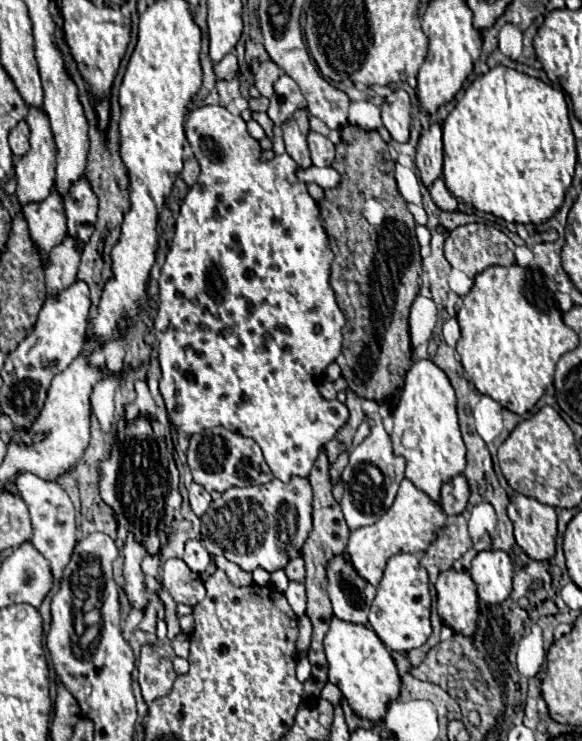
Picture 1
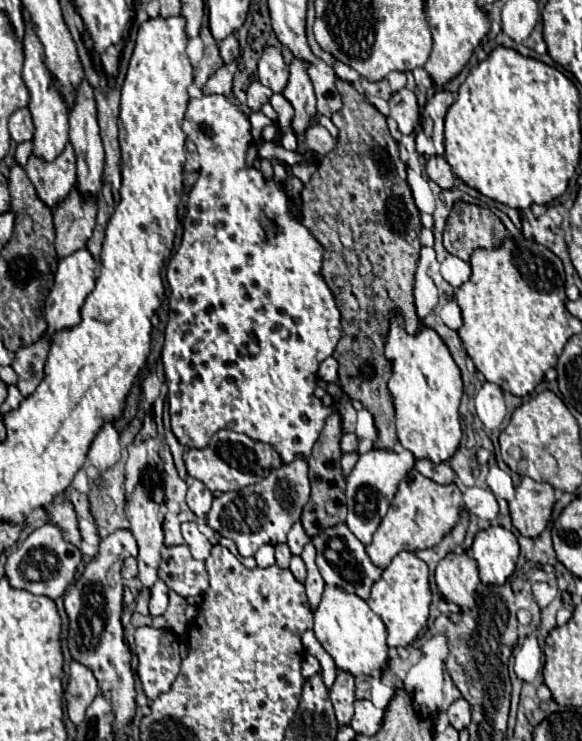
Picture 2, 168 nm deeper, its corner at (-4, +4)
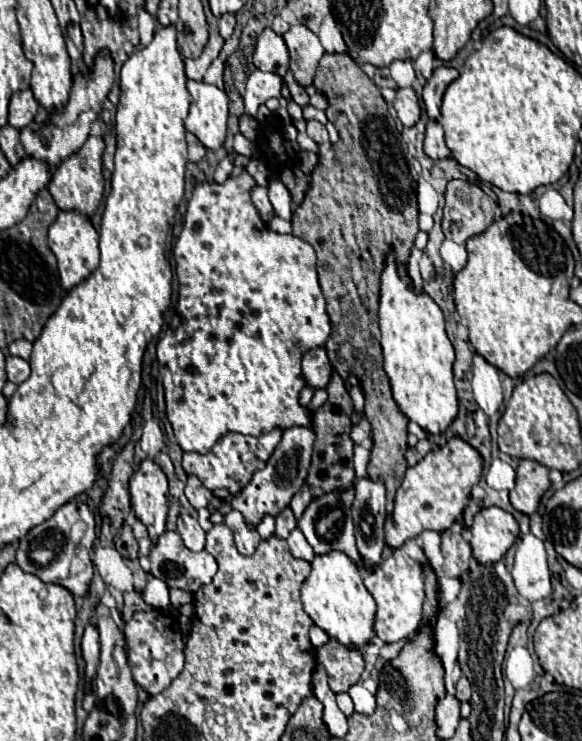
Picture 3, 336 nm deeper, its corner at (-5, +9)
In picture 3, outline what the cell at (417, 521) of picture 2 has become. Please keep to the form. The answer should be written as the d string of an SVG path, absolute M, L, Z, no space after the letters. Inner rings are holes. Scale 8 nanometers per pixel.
M454 435L452 439L448 439L448 445L436 447L414 467L408 467L394 499L394 513L386 519L386 543L392 547L400 547L406 539L420 535L424 529L432 529L438 533L450 529L462 515L470 497L470 489L482 477L482 469L482 455L460 435Z

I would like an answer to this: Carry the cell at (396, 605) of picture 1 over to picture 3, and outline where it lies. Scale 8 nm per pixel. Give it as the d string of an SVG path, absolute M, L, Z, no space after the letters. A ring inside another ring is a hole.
M396 549L382 561L380 569L364 575L364 585L376 601L374 631L384 643L394 643L412 635L422 619L424 605L424 573L418 561L410 559L402 549Z

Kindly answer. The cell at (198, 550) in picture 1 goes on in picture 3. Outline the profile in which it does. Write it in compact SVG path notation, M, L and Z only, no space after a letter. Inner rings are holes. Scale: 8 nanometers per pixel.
M188 513L178 517L178 533L184 541L184 545L190 551L202 551L204 549L204 541L206 541L206 533L202 531L202 527L198 525L198 521L194 517L190 517Z

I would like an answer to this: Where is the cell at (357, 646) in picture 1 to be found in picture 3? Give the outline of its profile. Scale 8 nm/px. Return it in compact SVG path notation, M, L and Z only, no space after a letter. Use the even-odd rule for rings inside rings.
M328 551L324 555L314 555L310 575L300 589L300 597L304 611L312 617L312 621L328 635L334 635L334 639L362 647L374 637L374 599L364 587L356 563L346 553Z

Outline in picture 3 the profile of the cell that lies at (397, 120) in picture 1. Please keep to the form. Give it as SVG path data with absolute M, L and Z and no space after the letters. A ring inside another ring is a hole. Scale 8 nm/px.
M404 87L396 91L396 101L394 101L394 109L398 113L398 119L402 121L404 127L412 127L418 123L420 119L420 105L416 99L416 93L412 87Z

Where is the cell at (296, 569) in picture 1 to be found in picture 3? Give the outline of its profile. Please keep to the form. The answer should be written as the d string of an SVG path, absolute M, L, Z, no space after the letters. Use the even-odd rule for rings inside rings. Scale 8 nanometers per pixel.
M304 483L304 485L300 487L300 491L298 491L298 493L292 497L292 501L290 501L290 507L292 507L296 519L300 519L302 511L308 507L310 499L312 499L312 497L310 497L310 487L308 487L308 483Z

